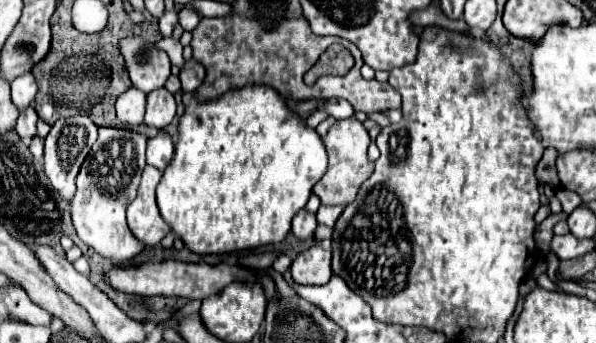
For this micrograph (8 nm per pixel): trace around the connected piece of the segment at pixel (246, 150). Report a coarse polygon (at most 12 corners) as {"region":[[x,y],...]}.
{"region":[[267,85],[185,93],[157,205],[195,253],[281,243],[327,171]]}

